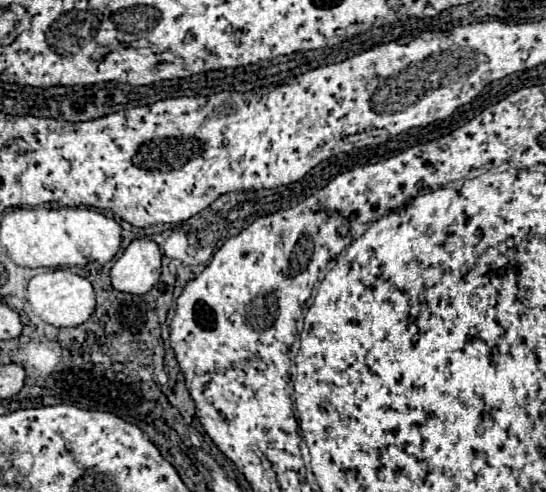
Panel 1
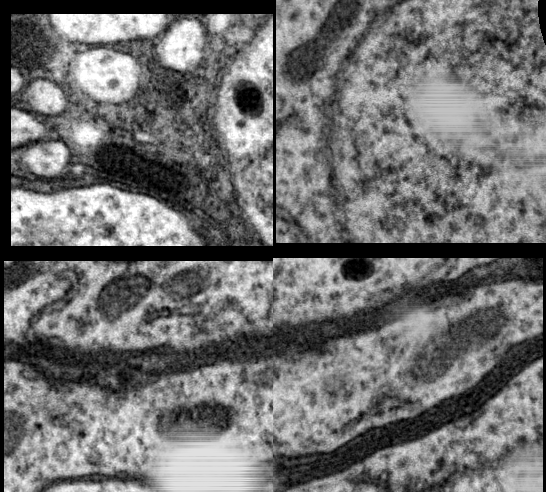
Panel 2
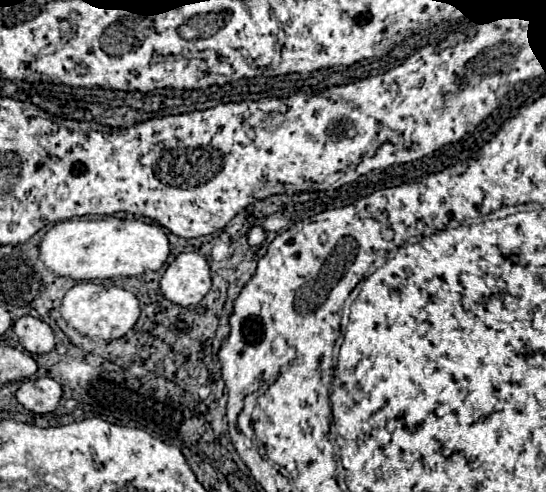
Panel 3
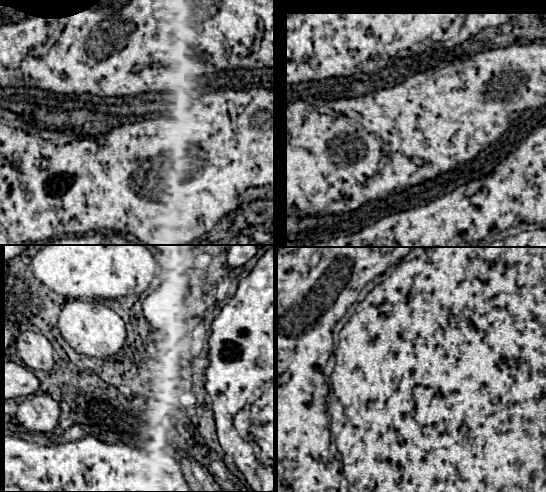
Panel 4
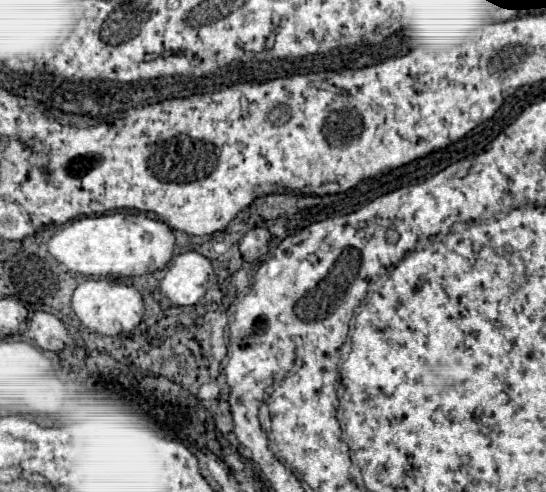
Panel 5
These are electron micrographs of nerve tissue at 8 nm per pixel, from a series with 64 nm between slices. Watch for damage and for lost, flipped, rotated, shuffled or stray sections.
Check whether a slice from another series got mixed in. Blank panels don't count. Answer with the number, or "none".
none

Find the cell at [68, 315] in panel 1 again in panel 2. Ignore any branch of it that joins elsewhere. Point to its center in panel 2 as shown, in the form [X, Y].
[111, 76]

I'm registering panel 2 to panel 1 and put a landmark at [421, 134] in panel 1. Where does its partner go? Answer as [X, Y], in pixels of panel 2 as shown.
[453, 408]

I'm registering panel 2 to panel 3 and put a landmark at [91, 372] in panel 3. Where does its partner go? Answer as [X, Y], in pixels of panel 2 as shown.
[101, 136]

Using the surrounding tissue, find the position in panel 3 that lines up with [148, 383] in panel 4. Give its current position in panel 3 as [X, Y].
[165, 362]

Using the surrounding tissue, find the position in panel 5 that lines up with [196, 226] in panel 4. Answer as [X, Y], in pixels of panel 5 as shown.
[215, 219]

